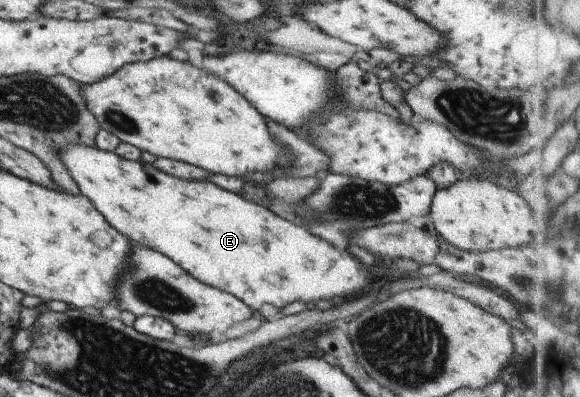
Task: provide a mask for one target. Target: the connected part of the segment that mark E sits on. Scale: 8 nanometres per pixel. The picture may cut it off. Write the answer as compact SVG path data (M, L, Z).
M64 144L56 157L65 165L79 192L117 232L135 244L139 240L141 246L155 248L195 280L225 290L255 310L265 302L283 306L293 300L303 300L305 304L323 298L341 300L379 284L345 250L325 254L325 260L321 260L325 252L323 240L211 182L179 180L153 166L149 166L147 176L147 164L143 161L127 160L96 146Z

